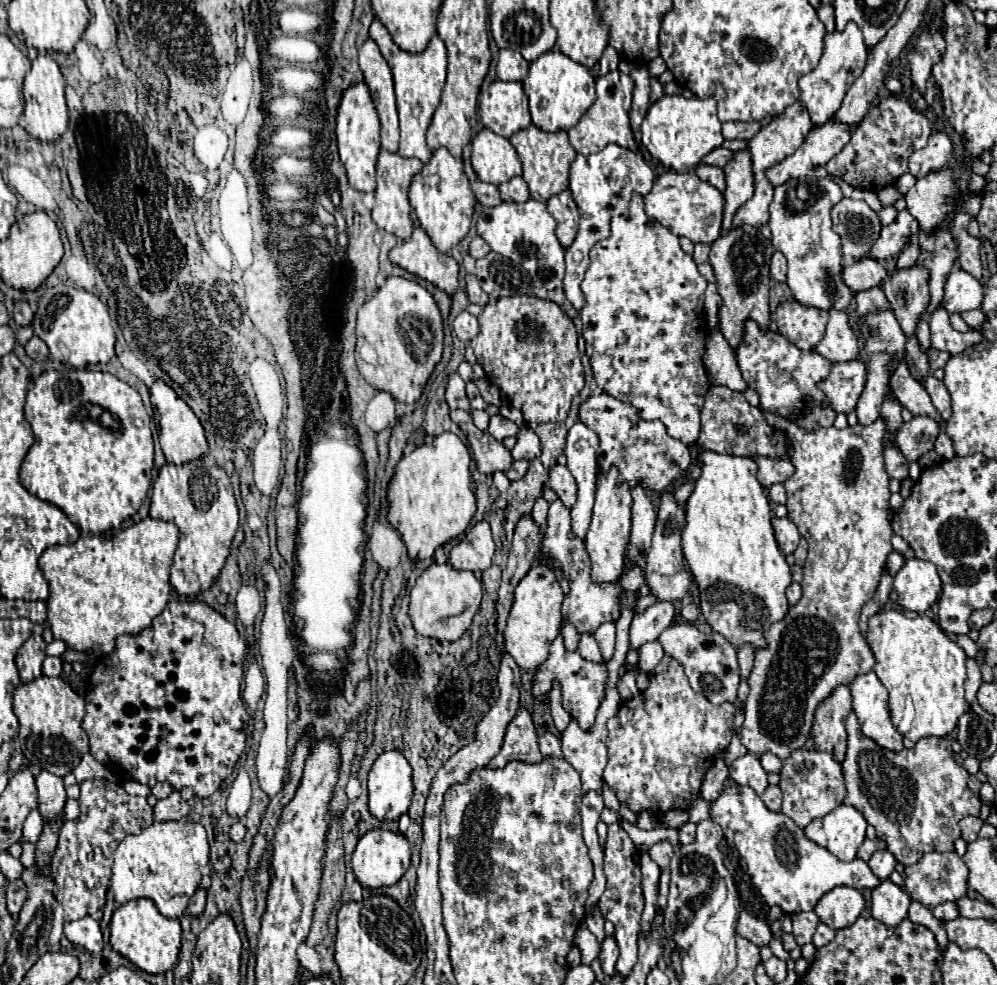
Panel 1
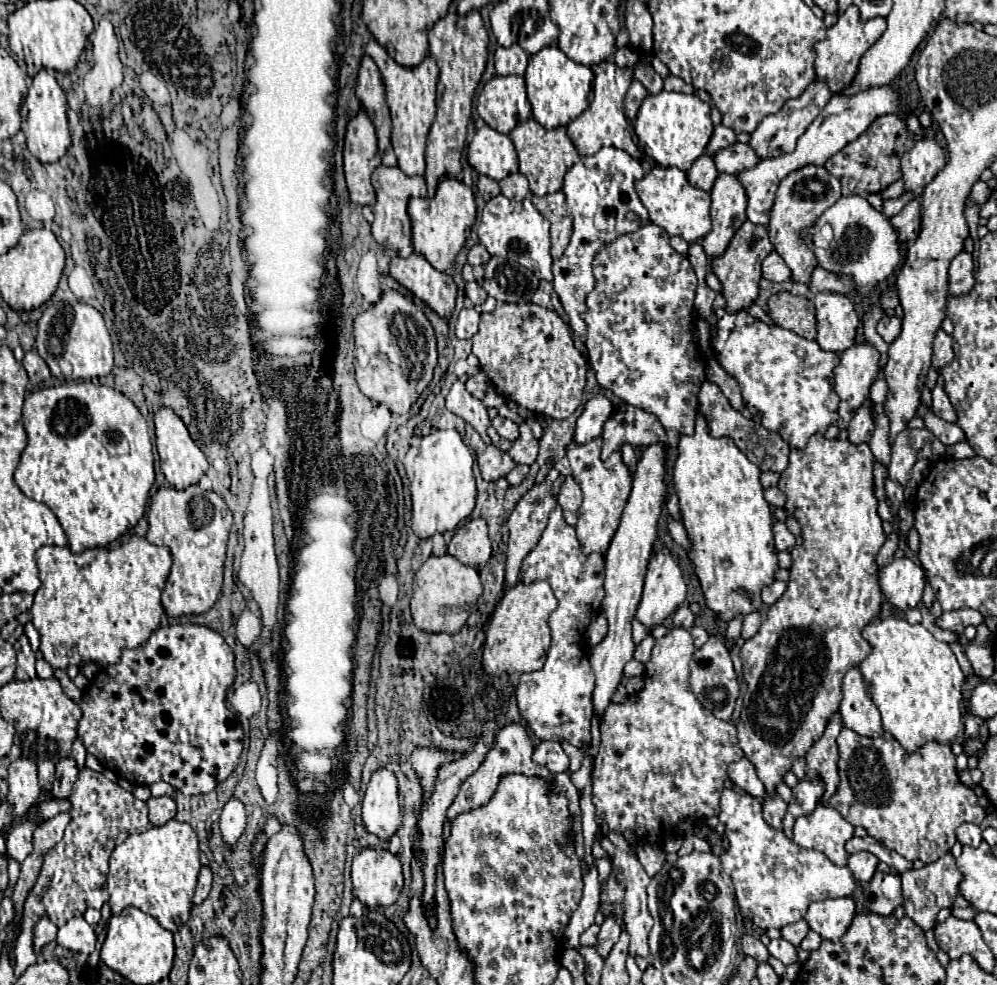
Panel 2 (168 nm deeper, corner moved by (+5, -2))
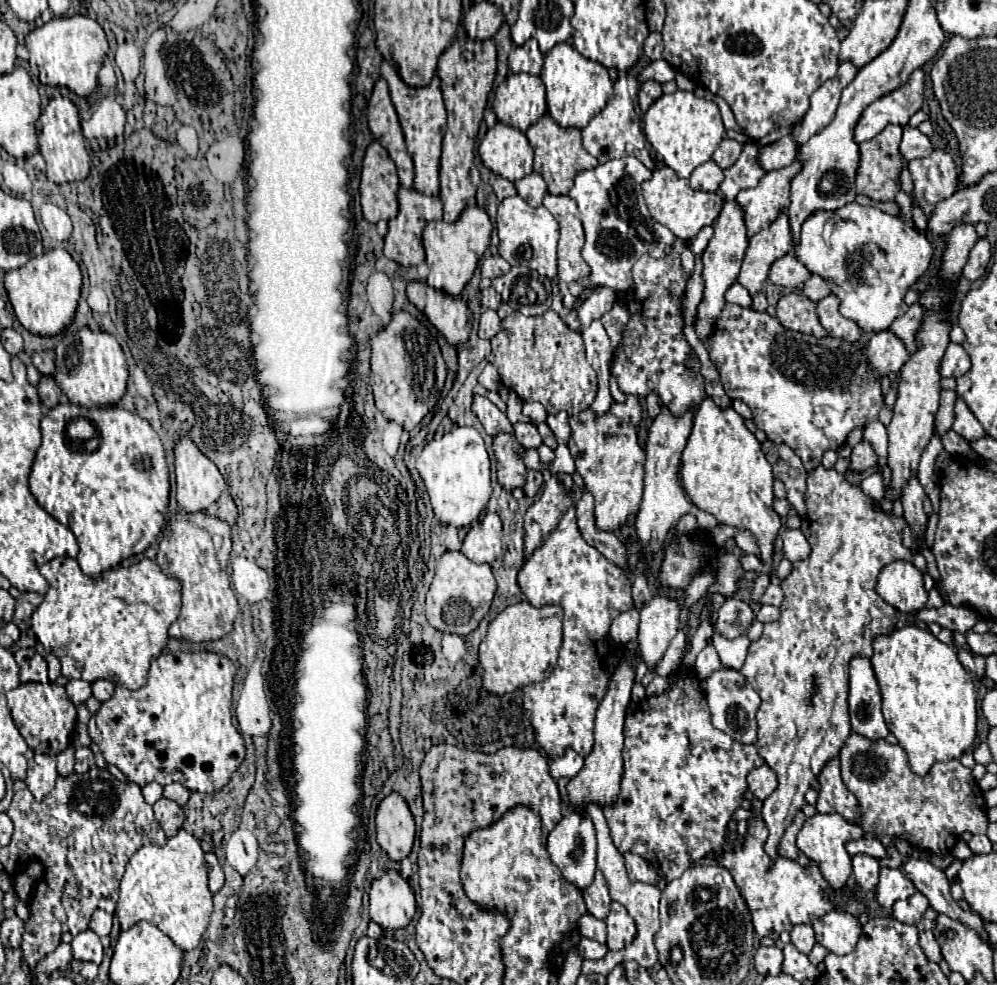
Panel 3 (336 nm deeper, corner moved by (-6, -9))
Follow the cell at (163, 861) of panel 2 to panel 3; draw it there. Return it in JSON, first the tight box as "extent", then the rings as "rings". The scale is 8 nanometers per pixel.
{"extent":[116,830,212,950],"rings":[[[180,830],[168,838],[166,846],[146,844],[128,862],[126,872],[120,880],[120,900],[116,916],[122,930],[132,928],[136,922],[146,920],[158,926],[180,950],[194,950],[208,926],[212,914],[212,892],[208,888],[206,860],[200,842]]]}

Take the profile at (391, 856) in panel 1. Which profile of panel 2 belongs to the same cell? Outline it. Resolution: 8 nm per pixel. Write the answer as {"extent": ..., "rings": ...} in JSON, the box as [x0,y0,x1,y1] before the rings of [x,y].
{"extent":[351,847,403,907],"rings":[[[365,847],[351,865],[353,895],[367,907],[391,905],[403,889],[401,861],[389,849]]]}

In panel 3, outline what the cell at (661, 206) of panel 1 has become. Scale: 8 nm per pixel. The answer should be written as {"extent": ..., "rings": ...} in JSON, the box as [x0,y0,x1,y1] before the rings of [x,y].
{"extent":[642,166,722,240],"rings":[[[668,166],[656,168],[652,172],[652,178],[642,184],[642,194],[652,218],[664,224],[666,228],[670,228],[674,236],[678,236],[680,240],[690,240],[692,236],[696,236],[698,230],[712,224],[722,210],[722,196],[718,196],[718,192],[710,194],[710,192],[692,190],[688,186],[688,180],[676,176],[676,172]]]}

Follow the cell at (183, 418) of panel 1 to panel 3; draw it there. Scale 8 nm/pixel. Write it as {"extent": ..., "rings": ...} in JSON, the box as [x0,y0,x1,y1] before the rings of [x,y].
{"extent":[176,438,226,512],"rings":[[[180,438],[176,450],[176,480],[178,480],[178,506],[184,512],[204,512],[214,504],[226,482],[218,468],[198,452],[192,440]]]}

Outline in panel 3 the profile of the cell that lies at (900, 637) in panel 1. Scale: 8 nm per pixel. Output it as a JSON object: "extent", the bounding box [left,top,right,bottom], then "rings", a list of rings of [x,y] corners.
{"extent":[870,626,976,776],"rings":[[[904,626],[890,636],[878,636],[874,640],[874,656],[870,660],[882,692],[882,714],[886,726],[906,750],[910,768],[918,776],[924,776],[936,762],[960,758],[972,746],[976,738],[976,688],[970,674],[960,664],[954,648],[940,642],[928,630]]]}

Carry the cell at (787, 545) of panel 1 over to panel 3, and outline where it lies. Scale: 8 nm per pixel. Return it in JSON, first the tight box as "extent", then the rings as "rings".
{"extent":[780,528,810,562],"rings":[[[784,528],[784,530],[780,532],[780,538],[782,538],[784,556],[786,556],[790,562],[806,560],[806,558],[810,556],[810,544],[808,544],[806,536],[802,534],[802,530]]]}

